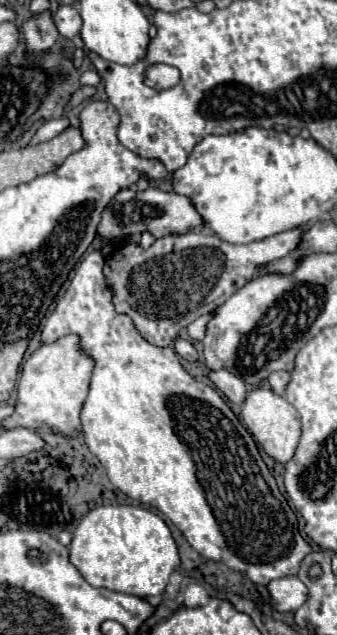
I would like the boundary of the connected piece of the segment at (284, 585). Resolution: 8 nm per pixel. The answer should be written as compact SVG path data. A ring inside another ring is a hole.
M285 576L269 582L269 594L275 610L279 612L295 612L309 598L307 586L297 576Z

